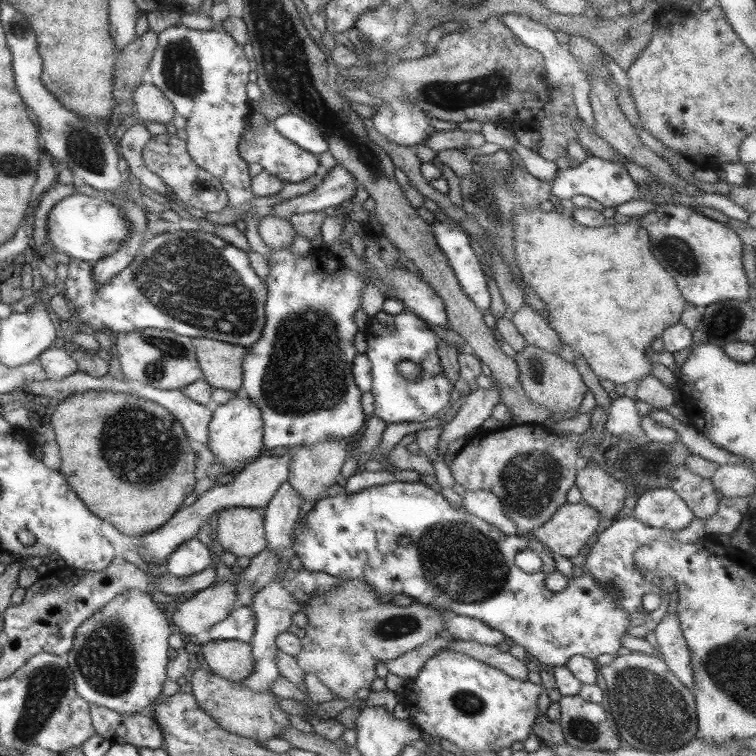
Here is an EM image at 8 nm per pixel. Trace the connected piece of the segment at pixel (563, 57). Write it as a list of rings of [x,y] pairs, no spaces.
[[[516,13],[503,14],[501,21],[519,38],[521,43],[524,43],[530,51],[539,51],[544,58],[544,70],[546,70],[546,78],[551,85],[564,85],[573,90],[573,97],[578,109],[579,118],[588,126],[595,126],[595,118],[593,108],[590,104],[588,92],[590,92],[590,83],[588,73],[584,71],[584,67],[576,61],[576,57],[569,53],[569,49],[564,48],[558,43],[554,36],[554,31],[550,27],[543,25],[541,20],[528,15],[519,15]]]

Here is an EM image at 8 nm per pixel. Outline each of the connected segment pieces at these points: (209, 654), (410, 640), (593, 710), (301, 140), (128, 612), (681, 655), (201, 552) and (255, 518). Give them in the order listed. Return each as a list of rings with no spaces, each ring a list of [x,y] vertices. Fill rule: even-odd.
[[[209,641],[201,644],[204,660],[218,677],[241,683],[253,674],[254,659],[250,643]]]
[[[363,578],[341,579],[341,585],[334,590],[300,602],[309,621],[304,628],[306,635],[301,639],[301,653],[295,659],[304,674],[316,676],[332,692],[338,694],[338,698],[352,699],[360,688],[371,690],[372,683],[377,679],[375,666],[378,662],[391,661],[429,640],[438,638],[438,634],[445,629],[447,614],[454,613],[450,609],[436,607],[434,604],[425,605],[420,601],[412,601],[407,606],[397,606],[394,602],[381,603],[378,598],[375,590]]]
[[[561,696],[558,720],[565,742],[577,749],[614,752],[622,745],[615,730],[610,728],[602,705],[576,696]]]
[[[284,113],[273,120],[273,123],[284,138],[312,154],[319,156],[329,150],[328,141],[320,131],[299,114]]]
[[[125,590],[117,594],[106,606],[102,606],[82,626],[76,629],[72,648],[67,652],[69,667],[73,670],[77,693],[91,705],[102,706],[120,714],[145,713],[161,696],[167,678],[168,637],[172,630],[168,626],[162,605],[152,601],[150,592]]]
[[[675,613],[667,614],[653,630],[658,642],[657,652],[662,653],[668,670],[671,670],[686,688],[695,685],[691,654],[683,637],[680,621]]]
[[[197,538],[186,541],[166,558],[162,567],[165,573],[186,577],[206,570],[211,566],[211,551]]]
[[[232,507],[219,511],[216,542],[224,552],[254,558],[268,548],[263,514],[254,508]]]

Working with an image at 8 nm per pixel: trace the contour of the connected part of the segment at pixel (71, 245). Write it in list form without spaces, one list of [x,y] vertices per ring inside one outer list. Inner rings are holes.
[[[75,192],[54,205],[47,219],[52,244],[60,252],[85,264],[95,265],[101,258],[114,254],[131,234],[129,218],[103,196],[90,197]]]

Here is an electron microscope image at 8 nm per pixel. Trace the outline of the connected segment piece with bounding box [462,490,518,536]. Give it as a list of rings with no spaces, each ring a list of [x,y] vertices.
[[[489,490],[466,491],[462,495],[463,508],[488,524],[496,525],[503,535],[517,535],[517,526],[504,514],[500,498]]]

